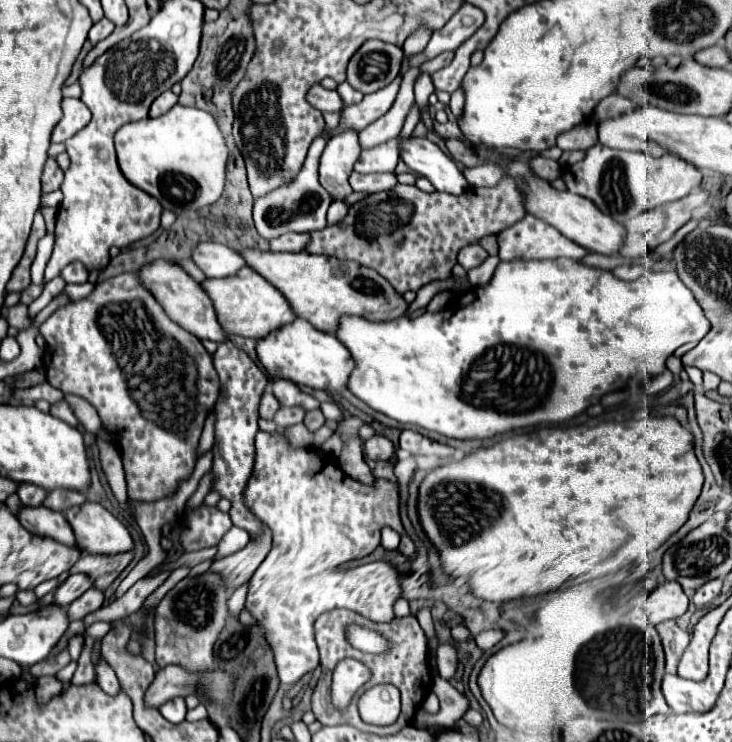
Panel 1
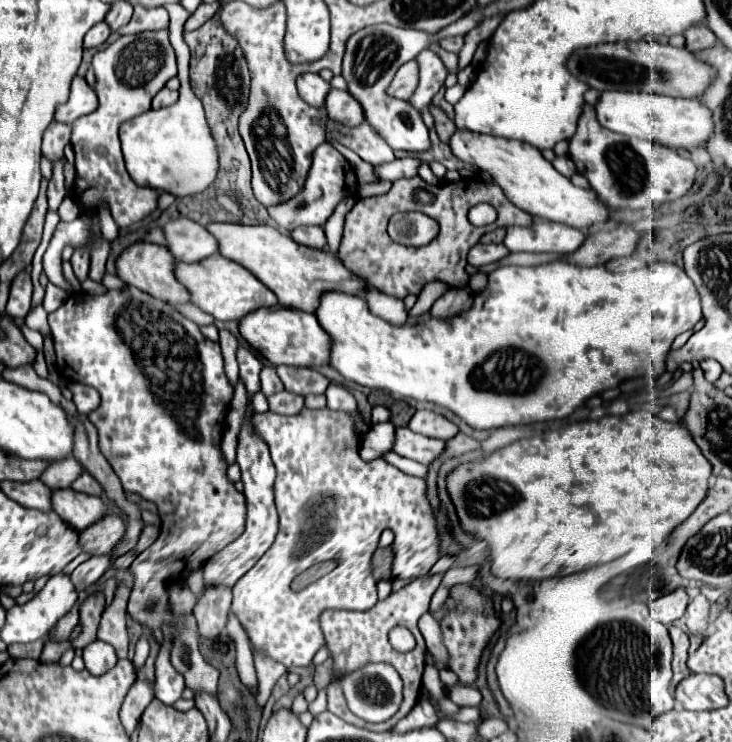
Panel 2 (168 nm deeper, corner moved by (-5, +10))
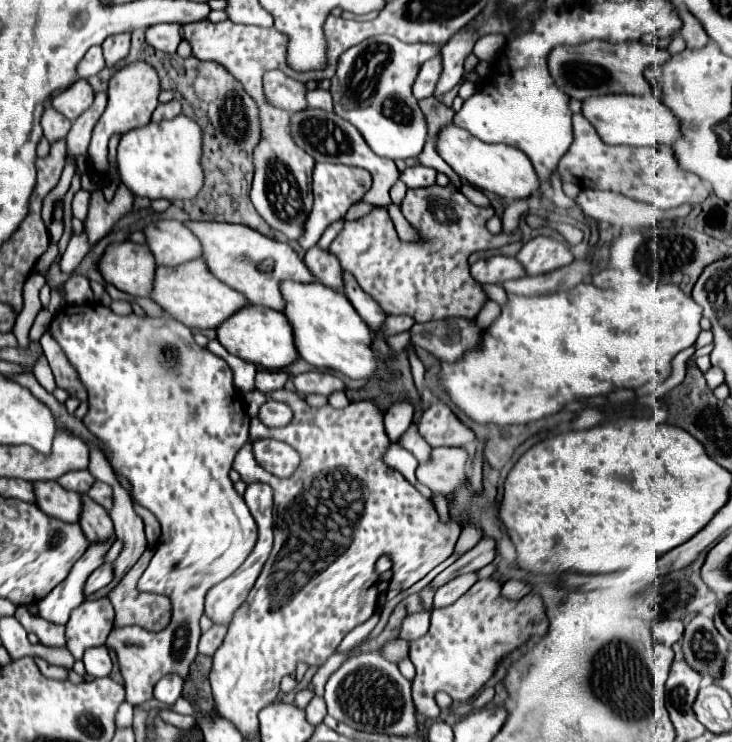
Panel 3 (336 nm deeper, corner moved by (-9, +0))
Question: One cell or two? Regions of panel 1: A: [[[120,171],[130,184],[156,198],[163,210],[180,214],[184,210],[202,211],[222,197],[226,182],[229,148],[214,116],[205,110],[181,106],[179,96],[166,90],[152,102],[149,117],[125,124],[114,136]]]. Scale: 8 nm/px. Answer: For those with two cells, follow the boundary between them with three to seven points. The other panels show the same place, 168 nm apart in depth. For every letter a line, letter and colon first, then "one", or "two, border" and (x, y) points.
A: two, border (178, 103), (176, 102), (160, 115), (149, 117)

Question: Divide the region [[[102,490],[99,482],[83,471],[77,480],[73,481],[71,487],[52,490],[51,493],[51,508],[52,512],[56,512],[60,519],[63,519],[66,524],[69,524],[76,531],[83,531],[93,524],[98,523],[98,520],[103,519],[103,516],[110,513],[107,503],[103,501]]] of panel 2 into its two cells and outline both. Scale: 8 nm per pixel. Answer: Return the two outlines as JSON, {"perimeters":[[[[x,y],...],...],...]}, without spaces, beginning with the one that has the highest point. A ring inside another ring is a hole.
{"perimeters":[[[[83,471],[81,476],[79,476],[77,480],[73,481],[70,488],[73,488],[73,490],[76,490],[76,492],[97,497],[102,497],[104,493],[104,490],[102,490],[99,482],[97,482],[97,480],[95,480],[91,474],[87,473],[87,471]]],[[[70,487],[52,490],[51,508],[76,531],[87,529],[110,513],[102,497],[76,492]]]]}

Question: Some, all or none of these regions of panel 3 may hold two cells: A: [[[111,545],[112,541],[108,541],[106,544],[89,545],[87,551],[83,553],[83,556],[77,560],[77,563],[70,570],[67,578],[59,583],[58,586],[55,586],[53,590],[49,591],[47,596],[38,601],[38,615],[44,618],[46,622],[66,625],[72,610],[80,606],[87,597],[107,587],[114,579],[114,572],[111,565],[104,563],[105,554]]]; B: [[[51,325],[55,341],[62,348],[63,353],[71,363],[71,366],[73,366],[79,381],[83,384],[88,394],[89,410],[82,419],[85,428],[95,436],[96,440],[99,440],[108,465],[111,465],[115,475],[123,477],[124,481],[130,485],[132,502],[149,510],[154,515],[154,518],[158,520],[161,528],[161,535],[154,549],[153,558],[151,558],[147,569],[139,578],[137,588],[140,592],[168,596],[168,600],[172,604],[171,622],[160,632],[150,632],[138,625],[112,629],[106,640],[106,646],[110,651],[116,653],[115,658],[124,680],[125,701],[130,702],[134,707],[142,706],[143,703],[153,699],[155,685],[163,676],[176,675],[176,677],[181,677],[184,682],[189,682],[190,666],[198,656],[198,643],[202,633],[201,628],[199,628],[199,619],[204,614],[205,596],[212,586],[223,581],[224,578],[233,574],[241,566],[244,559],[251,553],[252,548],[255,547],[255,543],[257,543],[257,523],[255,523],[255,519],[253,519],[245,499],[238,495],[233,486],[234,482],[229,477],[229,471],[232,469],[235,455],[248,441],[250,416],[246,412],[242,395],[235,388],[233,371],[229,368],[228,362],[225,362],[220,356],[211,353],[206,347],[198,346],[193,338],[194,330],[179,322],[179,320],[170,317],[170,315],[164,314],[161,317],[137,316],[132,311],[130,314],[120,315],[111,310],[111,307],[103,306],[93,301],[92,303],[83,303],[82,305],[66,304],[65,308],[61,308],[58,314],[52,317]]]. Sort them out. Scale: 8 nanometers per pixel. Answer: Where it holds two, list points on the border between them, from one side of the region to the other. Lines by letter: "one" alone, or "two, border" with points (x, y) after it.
A: two, border (104, 563), (101, 563), (94, 569), (84, 581), (82, 591), (86, 597)
B: one

